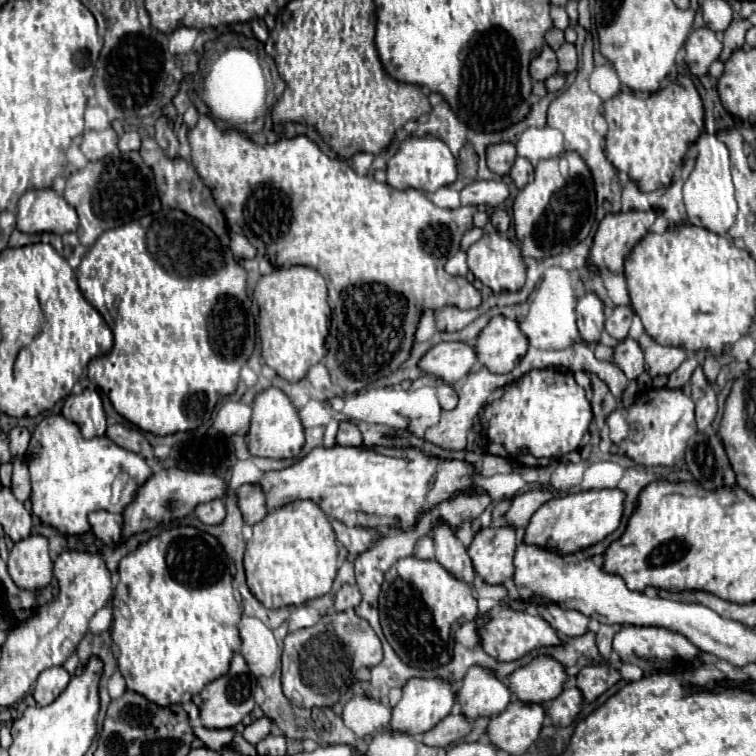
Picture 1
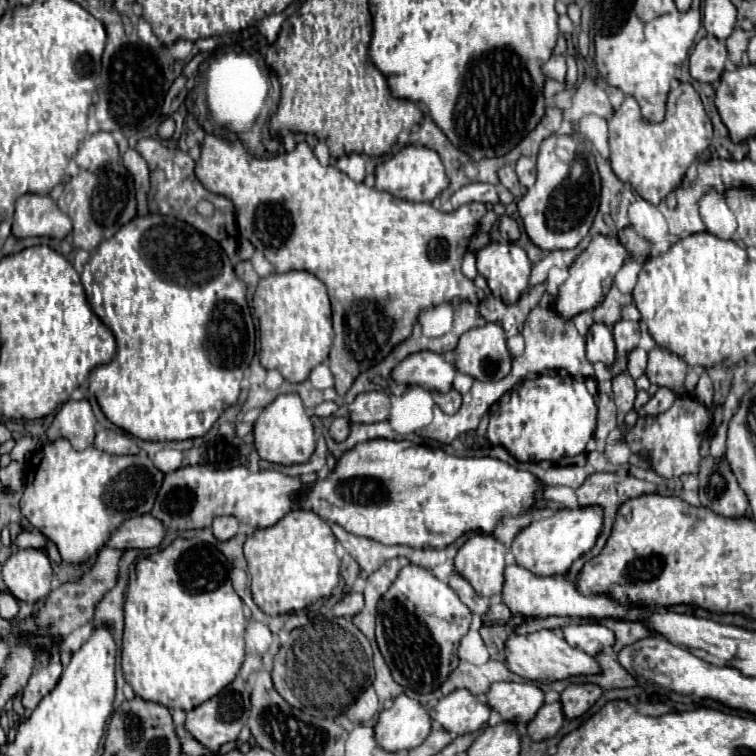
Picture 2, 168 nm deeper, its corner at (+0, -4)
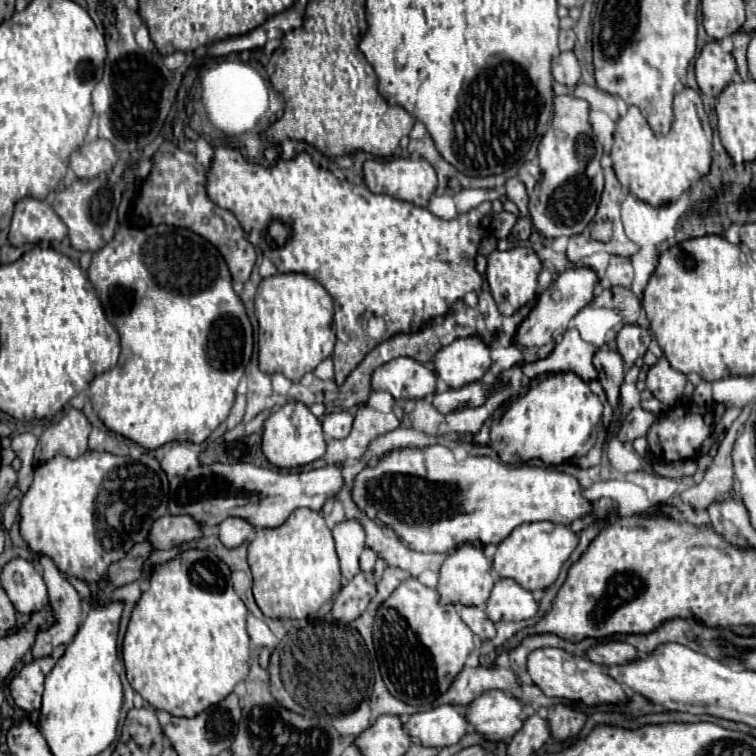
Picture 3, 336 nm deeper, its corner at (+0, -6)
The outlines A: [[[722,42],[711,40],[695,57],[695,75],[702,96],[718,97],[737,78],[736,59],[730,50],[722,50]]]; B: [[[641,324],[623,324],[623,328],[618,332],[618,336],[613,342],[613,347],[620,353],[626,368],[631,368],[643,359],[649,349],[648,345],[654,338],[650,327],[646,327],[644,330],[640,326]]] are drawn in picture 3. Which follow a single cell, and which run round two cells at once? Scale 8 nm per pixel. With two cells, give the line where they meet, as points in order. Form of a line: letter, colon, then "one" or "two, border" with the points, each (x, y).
A: one
B: one

